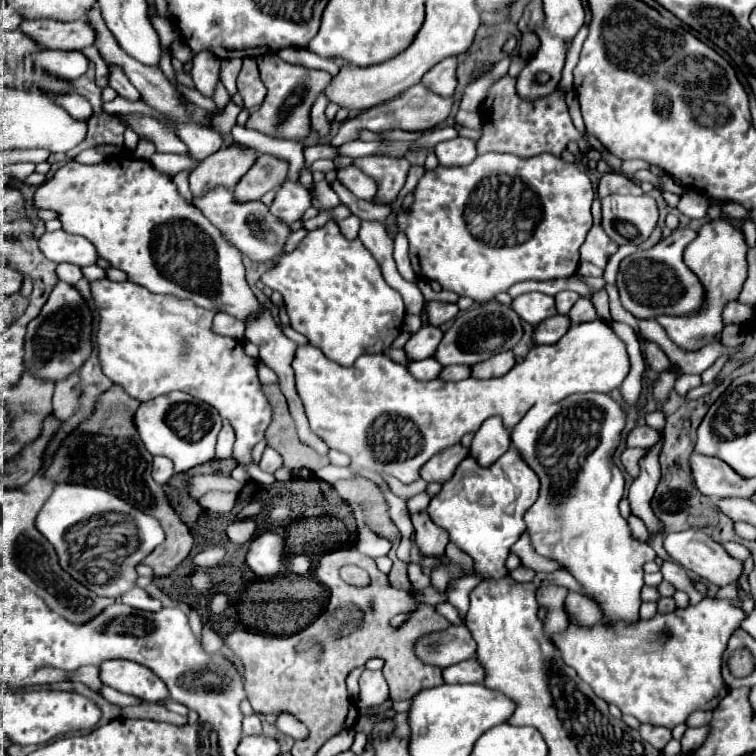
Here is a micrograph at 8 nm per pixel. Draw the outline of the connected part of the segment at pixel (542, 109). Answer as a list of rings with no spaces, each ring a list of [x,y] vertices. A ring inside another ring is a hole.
[[[505,75],[491,89],[481,107],[483,115],[483,137],[477,141],[477,153],[513,153],[517,157],[535,157],[541,153],[561,155],[561,151],[571,143],[583,143],[581,133],[577,133],[565,97],[561,91],[551,93],[545,99],[525,101],[515,91],[515,79]]]

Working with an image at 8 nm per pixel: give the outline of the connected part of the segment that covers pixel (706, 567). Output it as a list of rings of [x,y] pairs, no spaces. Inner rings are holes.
[[[679,531],[679,533],[669,533],[665,537],[665,549],[667,553],[673,557],[675,563],[683,565],[687,571],[697,573],[699,577],[703,577],[705,581],[721,587],[721,585],[729,585],[731,581],[737,581],[743,573],[743,565],[741,561],[733,559],[721,543],[713,541],[709,535],[705,535],[703,531]]]

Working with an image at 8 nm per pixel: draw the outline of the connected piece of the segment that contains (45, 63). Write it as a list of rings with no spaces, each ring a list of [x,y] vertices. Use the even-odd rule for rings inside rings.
[[[47,49],[33,57],[33,65],[41,67],[51,75],[59,75],[63,79],[79,79],[87,71],[89,59],[81,51]]]

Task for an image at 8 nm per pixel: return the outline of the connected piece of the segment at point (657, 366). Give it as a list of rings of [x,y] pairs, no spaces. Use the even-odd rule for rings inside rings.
[[[645,341],[645,353],[647,353],[647,361],[649,361],[649,365],[651,365],[653,371],[659,371],[659,373],[661,373],[661,371],[671,369],[669,359],[667,359],[667,355],[661,351],[659,345]]]

